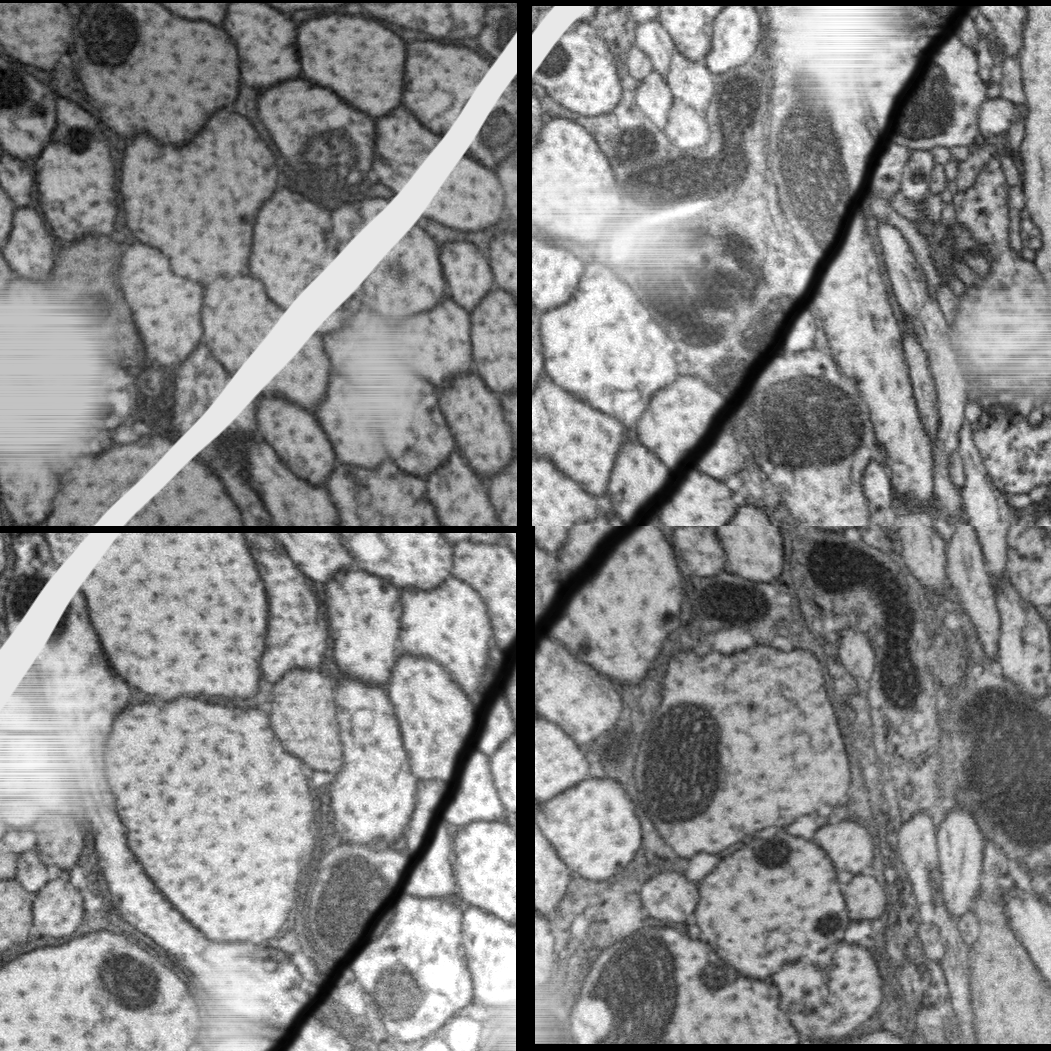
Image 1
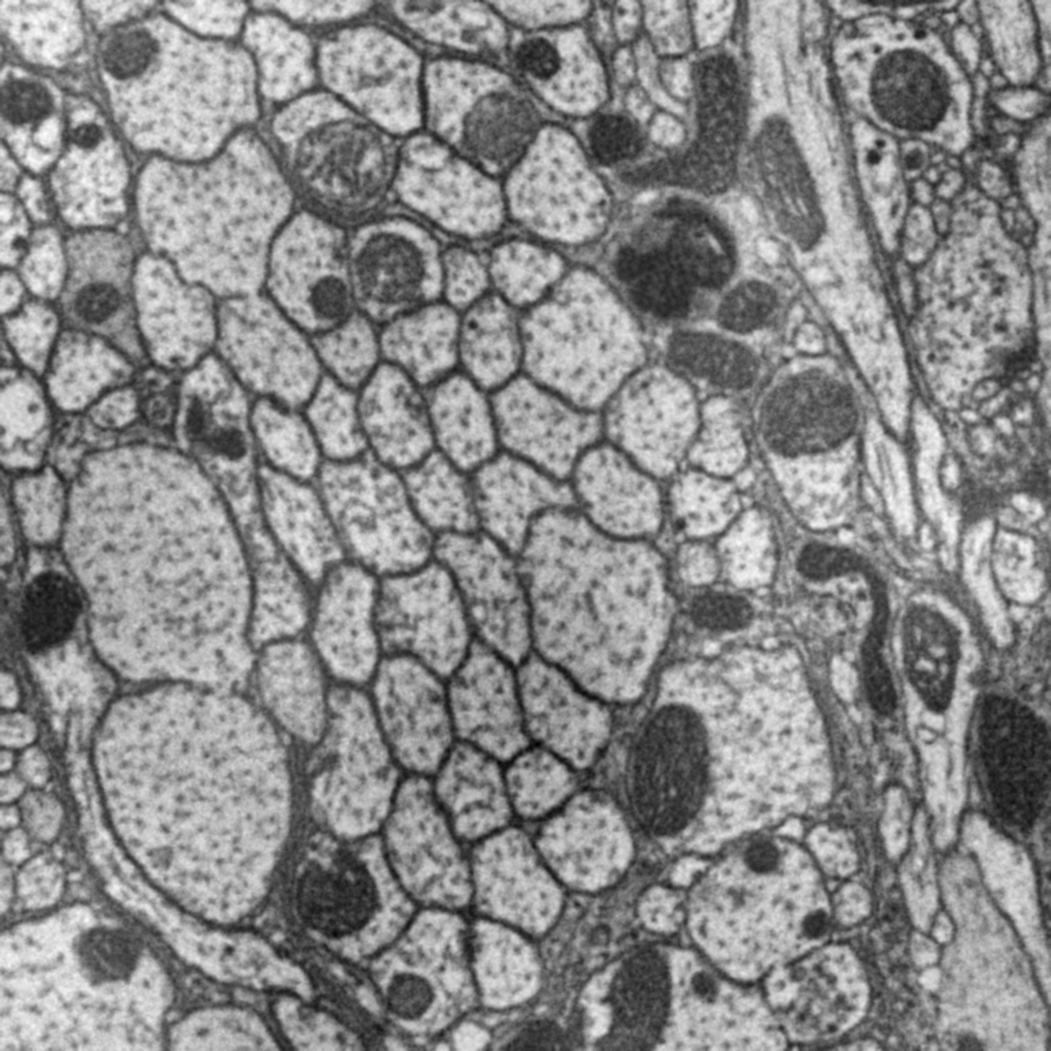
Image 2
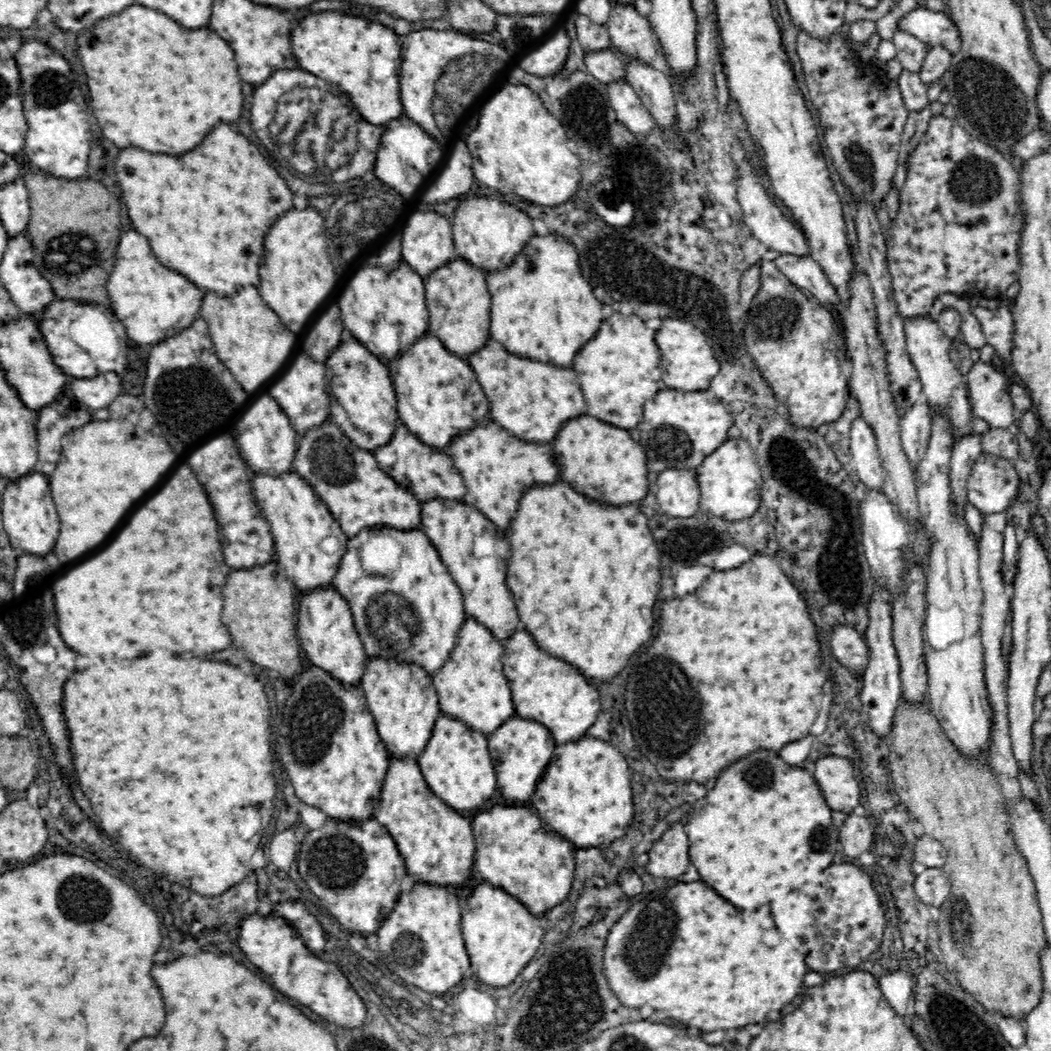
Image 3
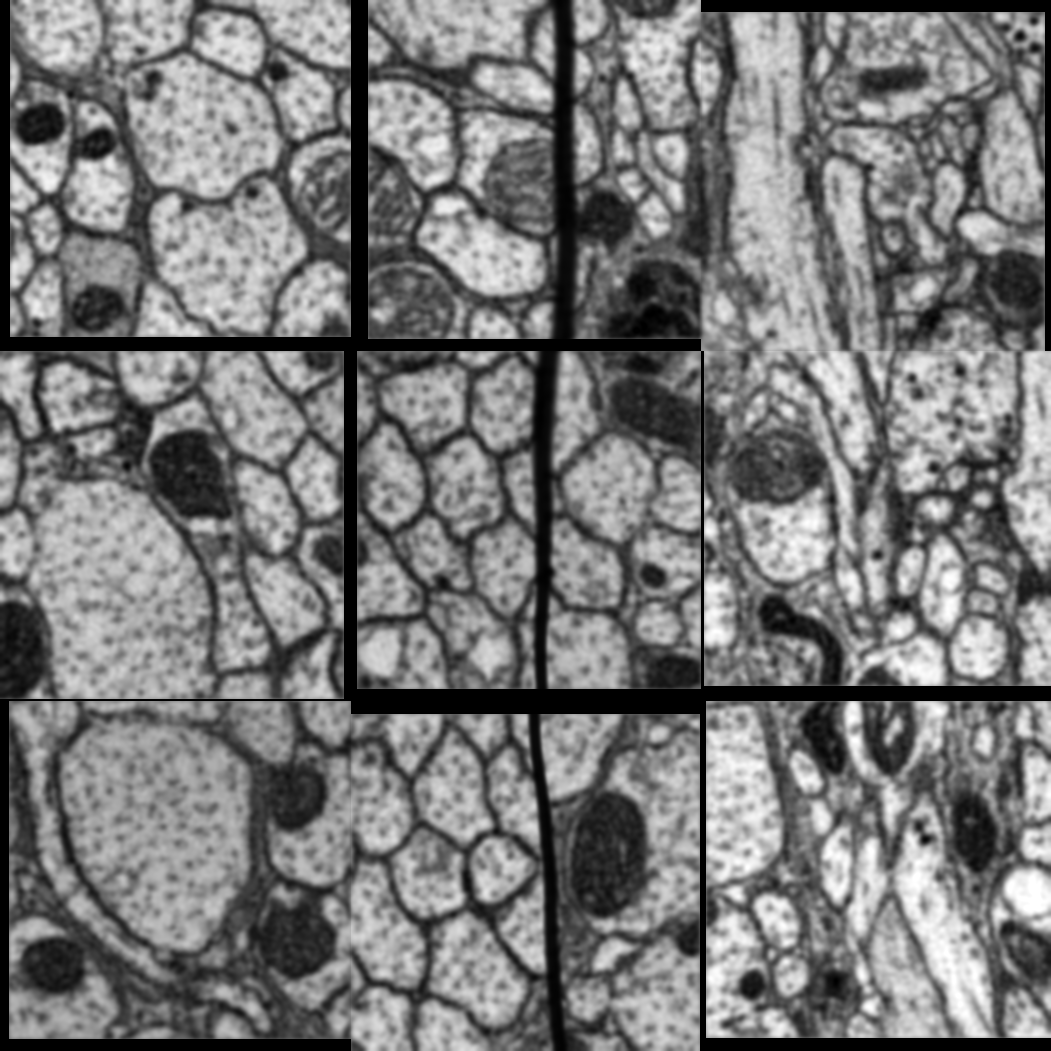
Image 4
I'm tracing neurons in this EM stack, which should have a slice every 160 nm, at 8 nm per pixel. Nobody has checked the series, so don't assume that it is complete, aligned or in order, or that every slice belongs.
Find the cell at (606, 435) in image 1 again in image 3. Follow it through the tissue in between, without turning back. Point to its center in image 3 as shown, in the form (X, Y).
(531, 400)

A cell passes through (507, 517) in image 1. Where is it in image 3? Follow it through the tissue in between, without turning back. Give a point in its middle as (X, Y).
(497, 468)

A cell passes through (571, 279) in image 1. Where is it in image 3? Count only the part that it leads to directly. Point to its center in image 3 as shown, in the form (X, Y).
(487, 233)

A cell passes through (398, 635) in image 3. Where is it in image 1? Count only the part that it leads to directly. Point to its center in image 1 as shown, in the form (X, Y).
(451, 626)

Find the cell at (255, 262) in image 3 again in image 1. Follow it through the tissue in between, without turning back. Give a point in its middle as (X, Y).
(199, 203)

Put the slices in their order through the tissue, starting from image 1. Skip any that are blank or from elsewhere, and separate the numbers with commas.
1, 2, 4, 3

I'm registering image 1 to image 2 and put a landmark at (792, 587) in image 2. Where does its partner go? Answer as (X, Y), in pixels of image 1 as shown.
(804, 585)

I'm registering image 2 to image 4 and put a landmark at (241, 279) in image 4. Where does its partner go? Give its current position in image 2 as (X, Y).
(236, 255)

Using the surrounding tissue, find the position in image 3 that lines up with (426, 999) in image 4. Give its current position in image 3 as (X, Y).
(473, 868)

